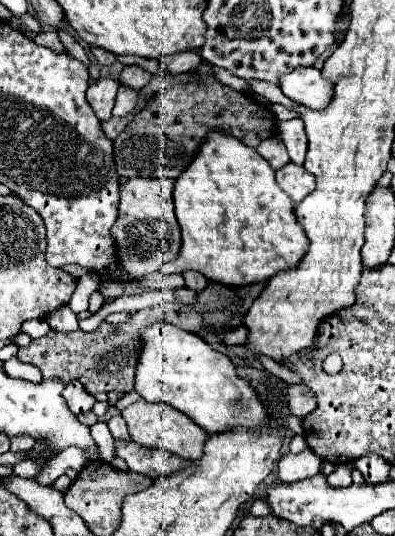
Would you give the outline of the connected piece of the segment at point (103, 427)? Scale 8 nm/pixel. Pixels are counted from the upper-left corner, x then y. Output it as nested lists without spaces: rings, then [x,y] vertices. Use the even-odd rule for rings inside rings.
[[[97,422],[91,428],[91,435],[99,447],[101,460],[110,463],[115,457],[114,439],[105,422]]]

